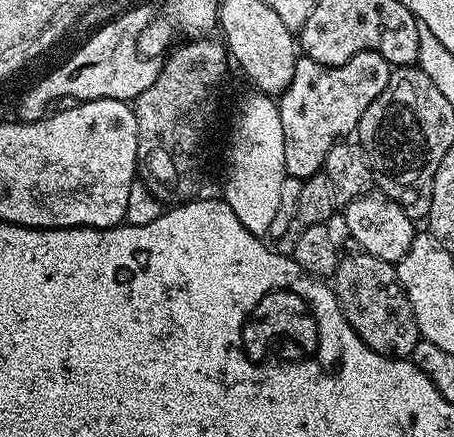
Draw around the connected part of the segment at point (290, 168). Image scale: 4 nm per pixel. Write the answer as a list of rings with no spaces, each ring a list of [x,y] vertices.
[[[374,51],[360,52],[339,66],[325,66],[314,59],[299,57],[292,72],[292,84],[288,84],[288,88],[277,99],[280,125],[284,128],[284,168],[289,177],[299,180],[310,178],[325,167],[328,148],[353,135],[368,104],[372,104],[372,100],[376,100],[376,96],[380,96],[380,92],[388,88],[391,69],[390,62]]]

